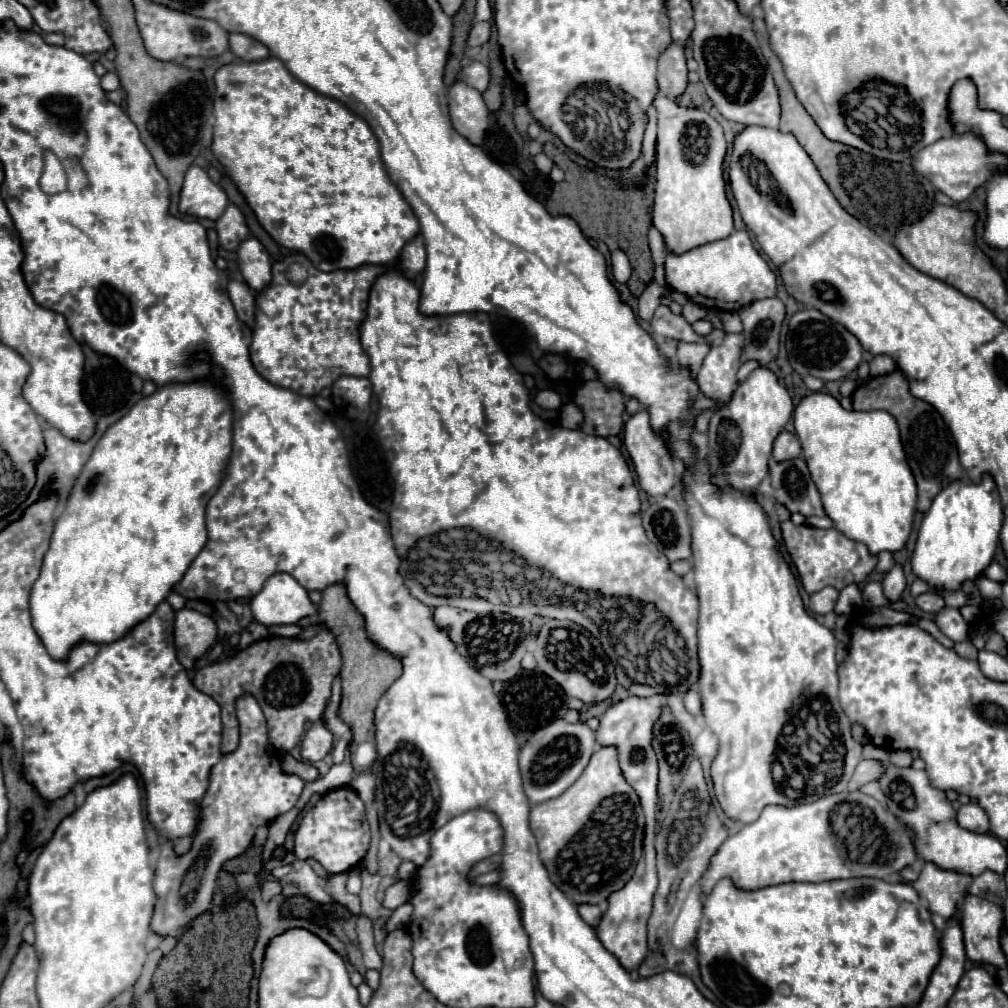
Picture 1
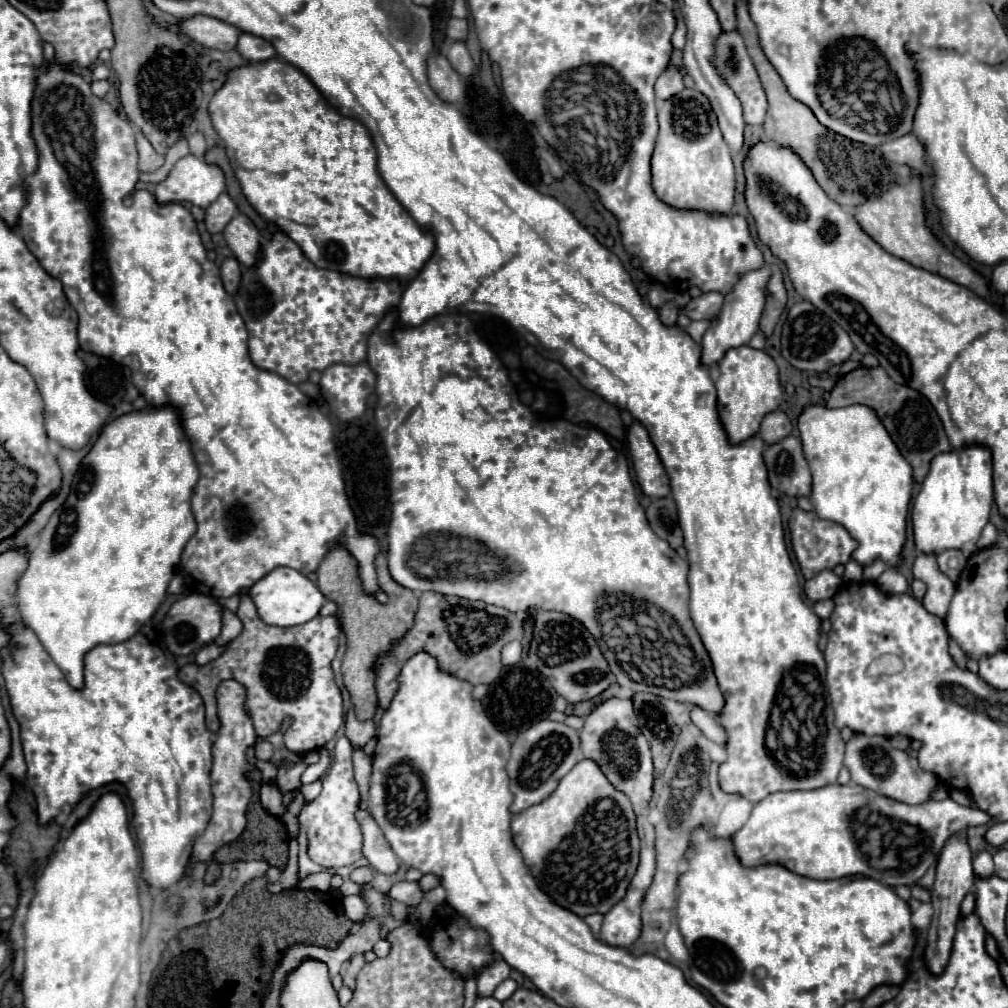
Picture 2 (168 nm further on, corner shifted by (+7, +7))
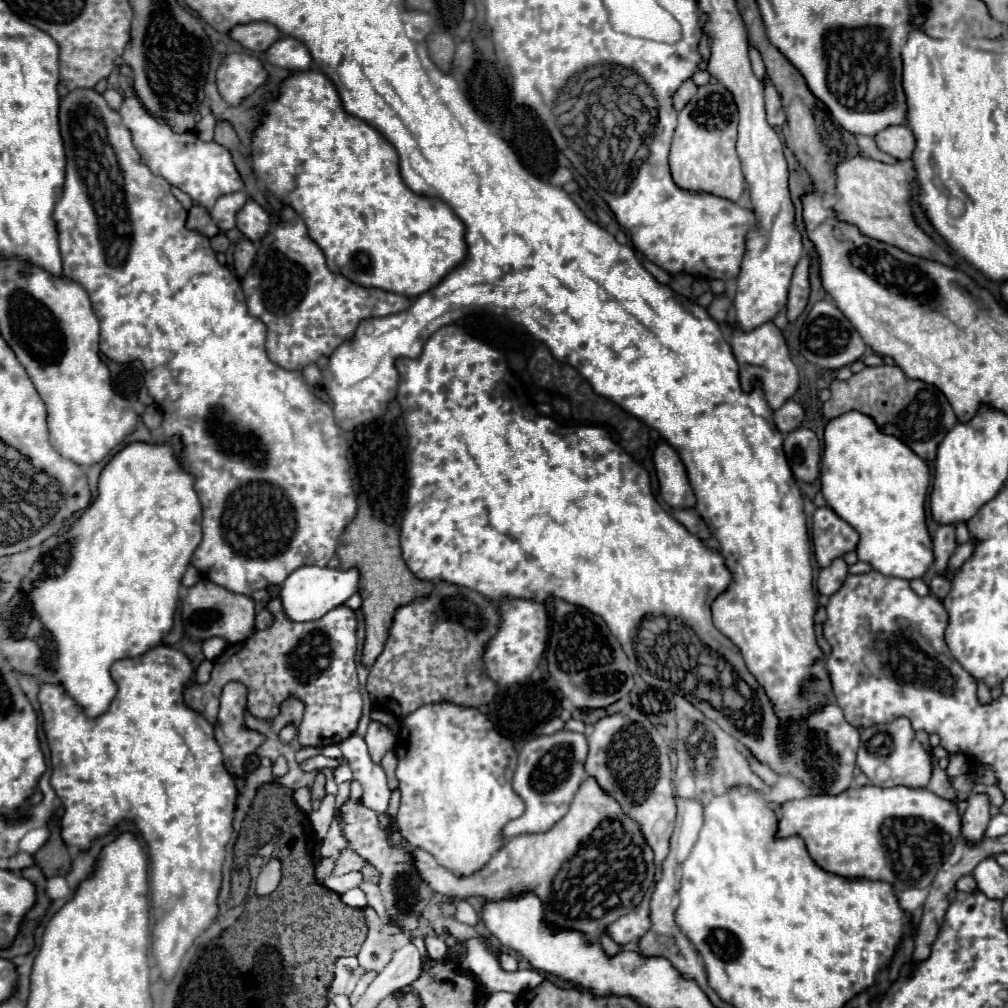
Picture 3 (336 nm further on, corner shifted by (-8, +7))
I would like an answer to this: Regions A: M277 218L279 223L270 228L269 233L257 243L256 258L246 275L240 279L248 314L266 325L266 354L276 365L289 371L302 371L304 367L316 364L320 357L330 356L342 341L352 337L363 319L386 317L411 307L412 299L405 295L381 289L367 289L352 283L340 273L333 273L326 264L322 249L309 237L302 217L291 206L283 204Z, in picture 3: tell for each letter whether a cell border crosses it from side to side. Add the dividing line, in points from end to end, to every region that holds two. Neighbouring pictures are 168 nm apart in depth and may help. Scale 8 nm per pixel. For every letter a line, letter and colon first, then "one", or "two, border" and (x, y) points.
A: one

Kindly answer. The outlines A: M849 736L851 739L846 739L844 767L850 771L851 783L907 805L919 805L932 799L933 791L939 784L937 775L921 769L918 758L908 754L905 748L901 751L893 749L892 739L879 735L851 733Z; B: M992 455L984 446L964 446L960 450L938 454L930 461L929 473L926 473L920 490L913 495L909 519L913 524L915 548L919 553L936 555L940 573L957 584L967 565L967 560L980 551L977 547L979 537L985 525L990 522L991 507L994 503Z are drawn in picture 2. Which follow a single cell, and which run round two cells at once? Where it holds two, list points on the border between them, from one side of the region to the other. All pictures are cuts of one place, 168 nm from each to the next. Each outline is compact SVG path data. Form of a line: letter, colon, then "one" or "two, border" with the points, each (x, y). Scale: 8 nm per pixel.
A: one
B: two, border (936, 556), (940, 552), (956, 548), (968, 559)

